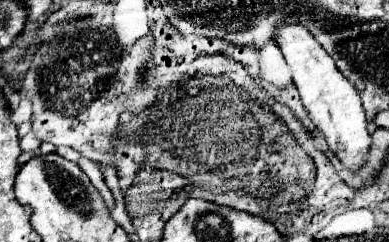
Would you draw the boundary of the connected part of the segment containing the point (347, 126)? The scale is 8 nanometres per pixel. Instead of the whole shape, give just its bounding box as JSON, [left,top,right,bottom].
[276,24,370,170]

